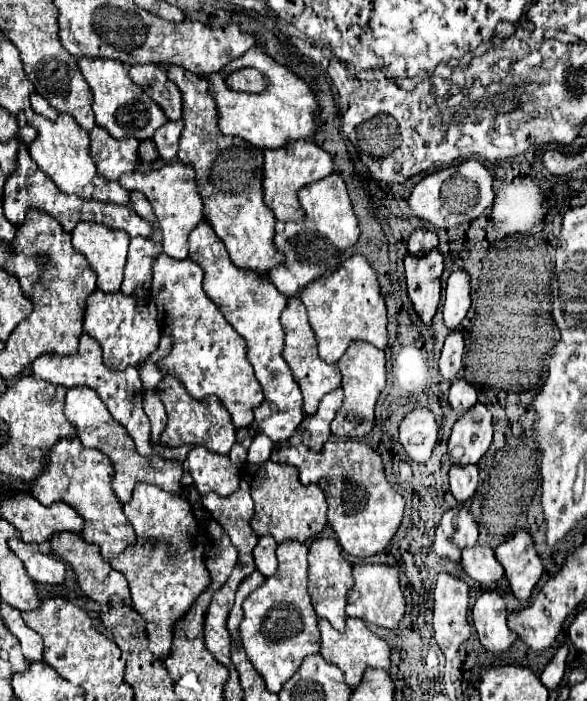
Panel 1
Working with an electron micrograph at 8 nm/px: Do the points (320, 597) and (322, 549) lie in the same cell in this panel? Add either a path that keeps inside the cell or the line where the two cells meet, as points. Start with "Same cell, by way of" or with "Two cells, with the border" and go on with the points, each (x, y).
Same cell, by way of (316, 595)

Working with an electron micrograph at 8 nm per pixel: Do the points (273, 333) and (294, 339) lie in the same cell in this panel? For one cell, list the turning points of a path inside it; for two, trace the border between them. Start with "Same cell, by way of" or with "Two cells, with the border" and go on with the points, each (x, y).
Two cells, with the border (288, 297), (287, 307), (283, 310), (280, 317), (284, 330), (282, 355), (285, 362), (291, 367), (292, 377), (295, 378), (303, 393), (303, 408)

